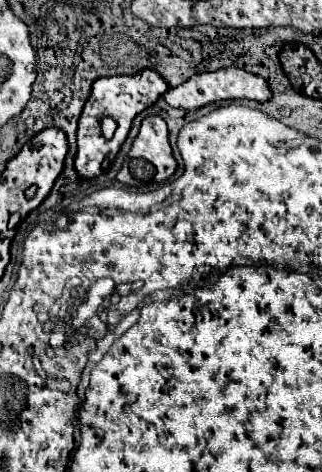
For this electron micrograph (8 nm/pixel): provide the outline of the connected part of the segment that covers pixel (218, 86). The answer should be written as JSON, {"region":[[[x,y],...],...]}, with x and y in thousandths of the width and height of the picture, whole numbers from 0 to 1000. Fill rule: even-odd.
{"region":[[[705,142],[705,146],[680,146],[661,155],[624,155],[593,163],[587,172],[575,172],[556,184],[537,184],[525,193],[512,193],[506,210],[531,222],[531,227],[556,227],[556,231],[618,231],[624,222],[643,218],[668,218],[668,214],[693,214],[693,210],[786,210],[786,214],[835,214],[848,206],[835,180],[823,167],[767,155],[761,146],[736,146],[736,142]]]}

